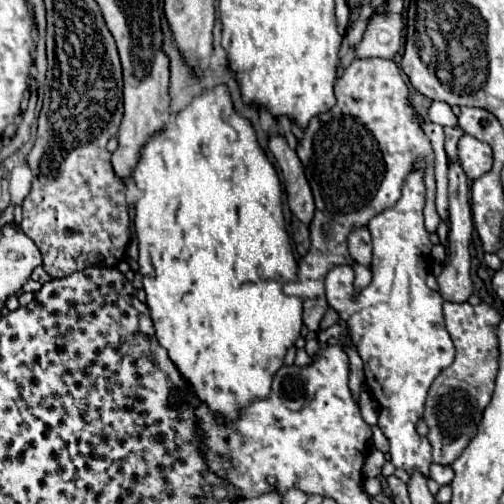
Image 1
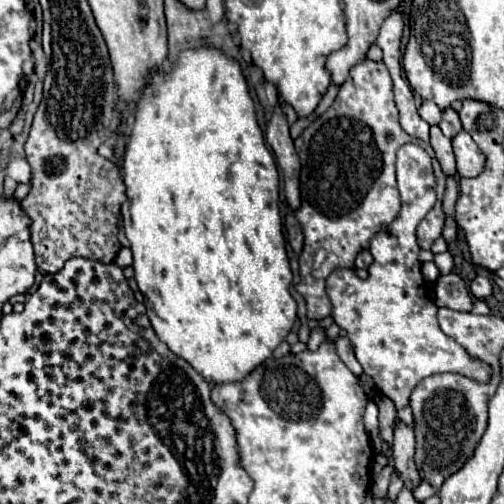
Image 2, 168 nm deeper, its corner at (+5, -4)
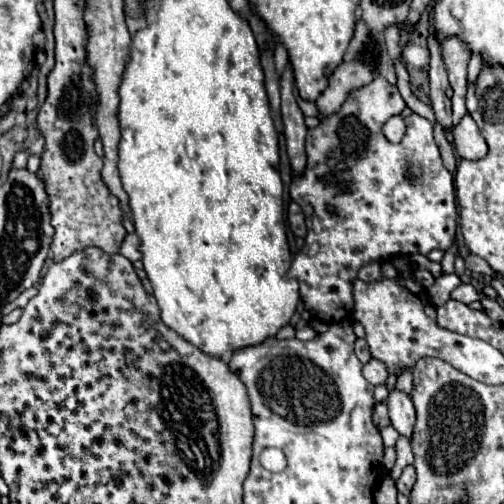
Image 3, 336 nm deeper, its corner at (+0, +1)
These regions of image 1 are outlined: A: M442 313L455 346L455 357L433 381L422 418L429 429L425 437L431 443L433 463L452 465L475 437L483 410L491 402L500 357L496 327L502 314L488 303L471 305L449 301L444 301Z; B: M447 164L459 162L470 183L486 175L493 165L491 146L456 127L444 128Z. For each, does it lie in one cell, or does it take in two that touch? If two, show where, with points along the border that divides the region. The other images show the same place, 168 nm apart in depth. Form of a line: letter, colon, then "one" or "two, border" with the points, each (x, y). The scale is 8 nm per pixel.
A: one
B: two, border (464, 134), (457, 142), (458, 161)

